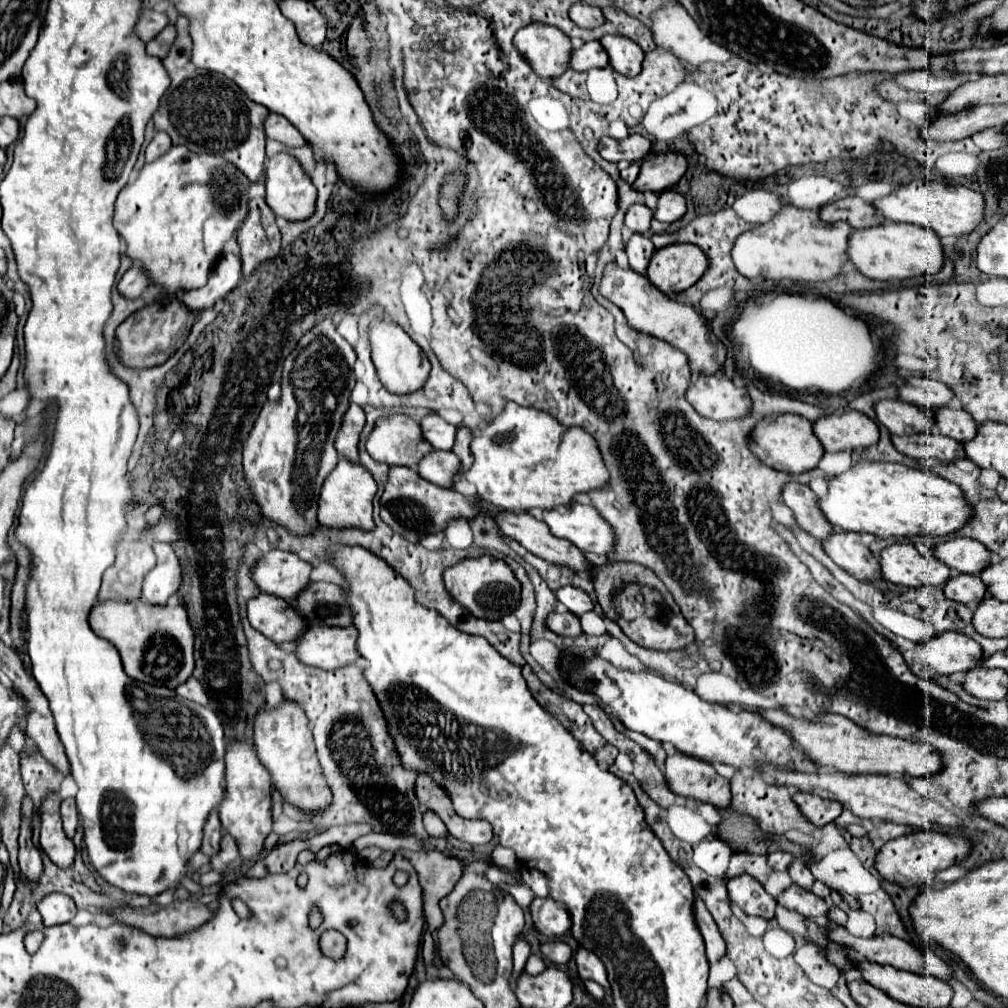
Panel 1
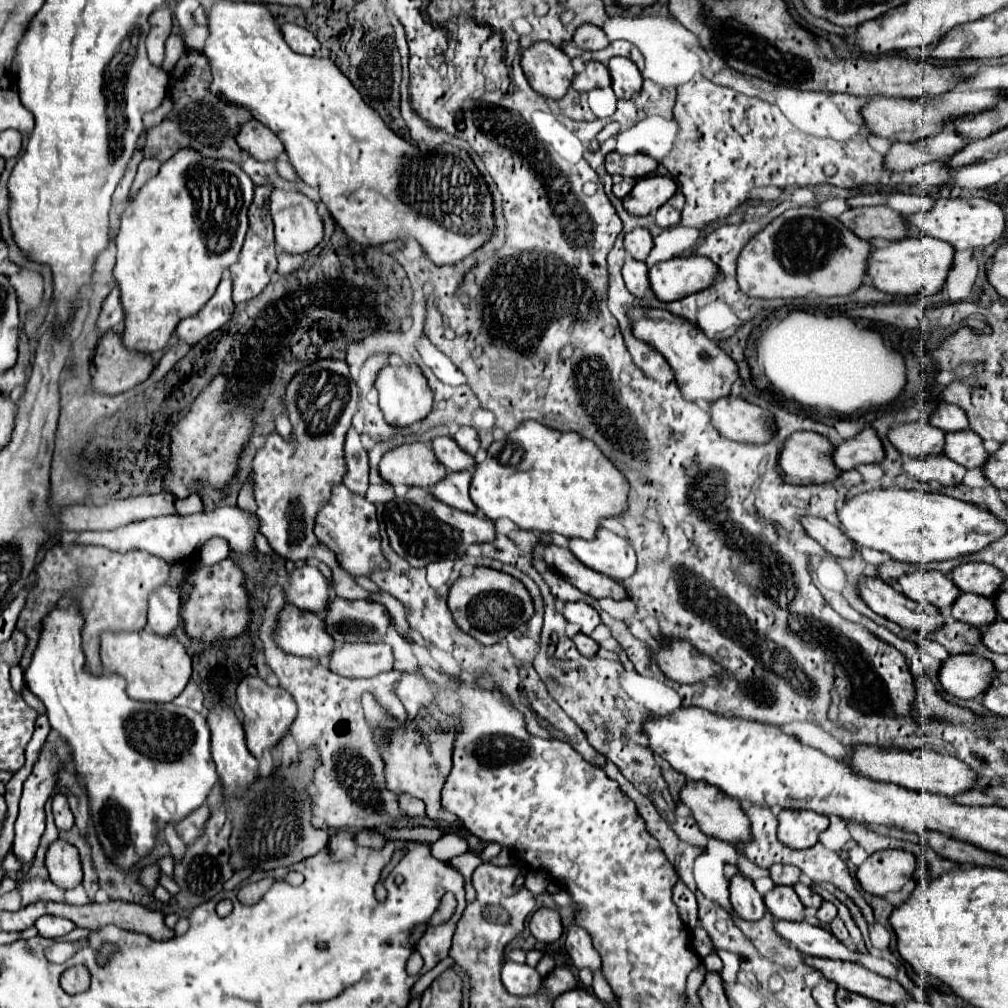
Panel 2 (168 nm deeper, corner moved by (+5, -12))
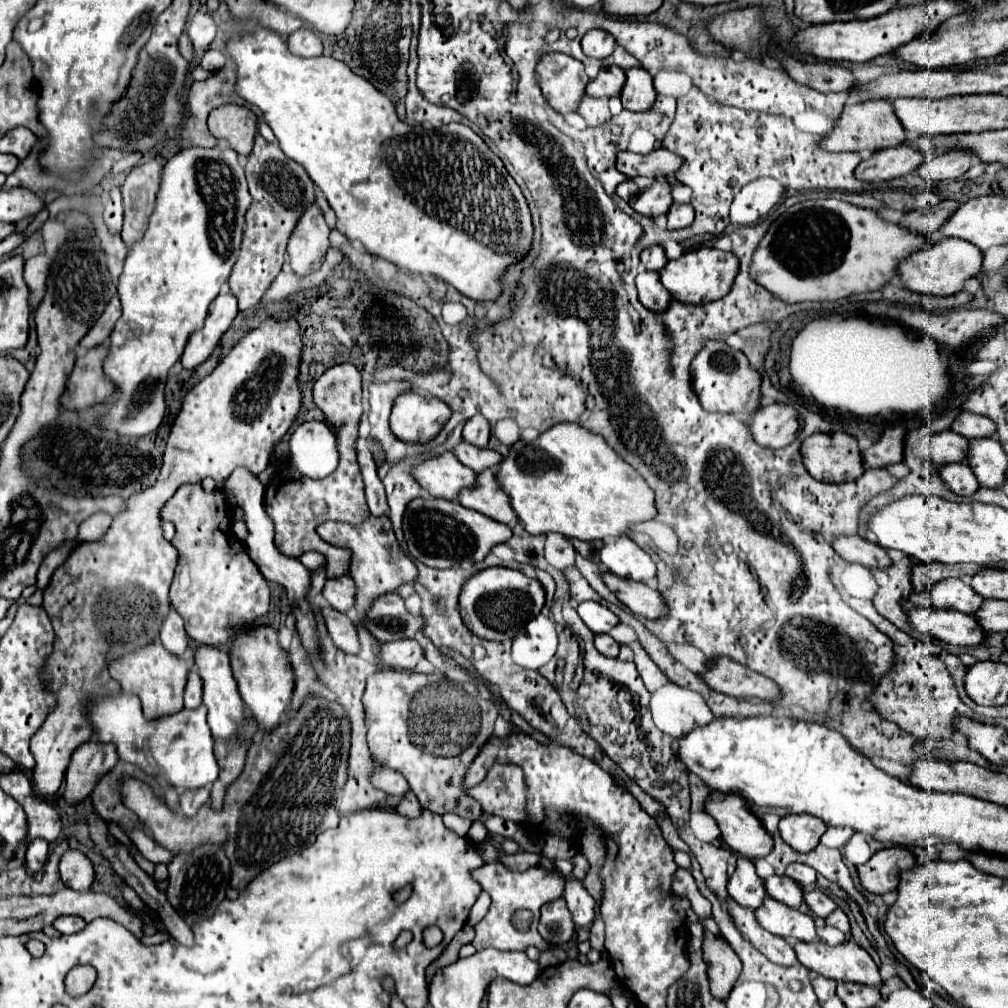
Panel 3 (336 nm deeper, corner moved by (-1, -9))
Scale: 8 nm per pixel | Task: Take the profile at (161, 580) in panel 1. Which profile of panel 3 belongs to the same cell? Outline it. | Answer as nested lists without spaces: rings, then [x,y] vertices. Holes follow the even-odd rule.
[[[170,610],[170,614],[166,616],[160,630],[160,640],[162,646],[176,656],[184,656],[184,652],[188,650],[188,636],[184,630],[184,622],[176,610]]]

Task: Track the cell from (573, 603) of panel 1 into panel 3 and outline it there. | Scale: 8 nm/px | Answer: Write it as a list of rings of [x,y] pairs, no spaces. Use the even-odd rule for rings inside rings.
[[[598,602],[578,604],[578,614],[594,634],[606,634],[620,622],[618,616],[610,608],[606,608],[604,604],[598,604]]]

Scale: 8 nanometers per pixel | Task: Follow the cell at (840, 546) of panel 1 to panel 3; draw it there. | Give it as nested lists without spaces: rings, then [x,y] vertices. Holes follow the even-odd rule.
[[[904,602],[906,612],[910,614],[910,622],[920,632],[926,632],[946,644],[954,646],[980,646],[986,642],[986,632],[974,616],[960,614],[954,610],[924,610],[912,602]]]

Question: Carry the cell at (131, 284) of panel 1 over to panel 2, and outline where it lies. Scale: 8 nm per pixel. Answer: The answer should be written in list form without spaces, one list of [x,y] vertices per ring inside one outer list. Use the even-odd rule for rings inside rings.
[[[112,289],[112,293],[106,297],[102,305],[102,313],[98,319],[98,329],[102,333],[106,331],[116,331],[124,323],[124,311],[122,311],[122,301],[120,301],[120,289]]]

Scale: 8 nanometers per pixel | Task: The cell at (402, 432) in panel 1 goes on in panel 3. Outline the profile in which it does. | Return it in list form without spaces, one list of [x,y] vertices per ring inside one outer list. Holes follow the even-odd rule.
[[[446,452],[416,466],[414,478],[430,496],[456,500],[460,490],[474,484],[476,472],[462,466],[452,452]]]

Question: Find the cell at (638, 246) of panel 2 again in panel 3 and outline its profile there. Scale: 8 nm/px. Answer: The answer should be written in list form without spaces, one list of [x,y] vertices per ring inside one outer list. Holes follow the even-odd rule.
[[[652,246],[652,248],[648,248],[648,250],[644,250],[644,252],[642,252],[640,262],[642,262],[642,266],[644,266],[646,270],[660,272],[660,270],[666,266],[668,258],[666,258],[666,254],[664,254],[662,246]]]

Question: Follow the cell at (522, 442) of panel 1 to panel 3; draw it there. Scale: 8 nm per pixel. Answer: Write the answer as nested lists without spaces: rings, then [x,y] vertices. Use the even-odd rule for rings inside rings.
[[[556,424],[534,442],[518,440],[500,464],[498,478],[510,496],[514,512],[530,534],[560,532],[566,538],[608,542],[628,534],[634,524],[656,516],[654,490],[646,484],[646,480],[628,462],[624,462],[602,436],[596,436],[578,424]]]

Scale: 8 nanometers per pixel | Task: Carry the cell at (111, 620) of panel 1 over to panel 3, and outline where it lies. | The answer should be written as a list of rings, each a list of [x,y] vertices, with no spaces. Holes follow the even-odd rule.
[[[152,642],[112,662],[110,676],[118,680],[124,694],[136,694],[142,700],[142,710],[146,718],[162,718],[162,714],[176,714],[184,708],[182,696],[188,678],[188,662],[170,654],[160,642]]]

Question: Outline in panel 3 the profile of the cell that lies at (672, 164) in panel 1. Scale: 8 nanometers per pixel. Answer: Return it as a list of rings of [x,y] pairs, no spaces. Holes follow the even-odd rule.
[[[656,178],[652,184],[648,184],[642,192],[638,192],[632,200],[630,206],[648,218],[656,218],[660,214],[666,214],[672,206],[672,196],[668,190],[668,184],[664,178]]]

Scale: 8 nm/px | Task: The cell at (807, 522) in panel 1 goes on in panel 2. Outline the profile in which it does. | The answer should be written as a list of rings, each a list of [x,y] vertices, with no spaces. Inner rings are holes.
[[[802,517],[800,519],[804,531],[816,539],[824,551],[828,551],[834,557],[850,557],[854,553],[854,543],[840,531],[840,527],[828,523],[820,517]]]

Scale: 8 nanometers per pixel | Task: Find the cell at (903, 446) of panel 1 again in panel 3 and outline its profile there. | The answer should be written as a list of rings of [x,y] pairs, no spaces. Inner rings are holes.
[[[966,462],[942,466],[940,476],[950,486],[950,490],[958,496],[970,496],[980,488],[978,480],[974,478],[974,472],[970,470],[970,466]]]

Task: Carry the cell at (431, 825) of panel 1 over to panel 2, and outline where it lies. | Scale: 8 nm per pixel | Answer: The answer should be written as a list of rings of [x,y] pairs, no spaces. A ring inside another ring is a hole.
[[[400,795],[400,809],[410,817],[426,817],[426,805],[420,799],[414,799],[410,795]]]

